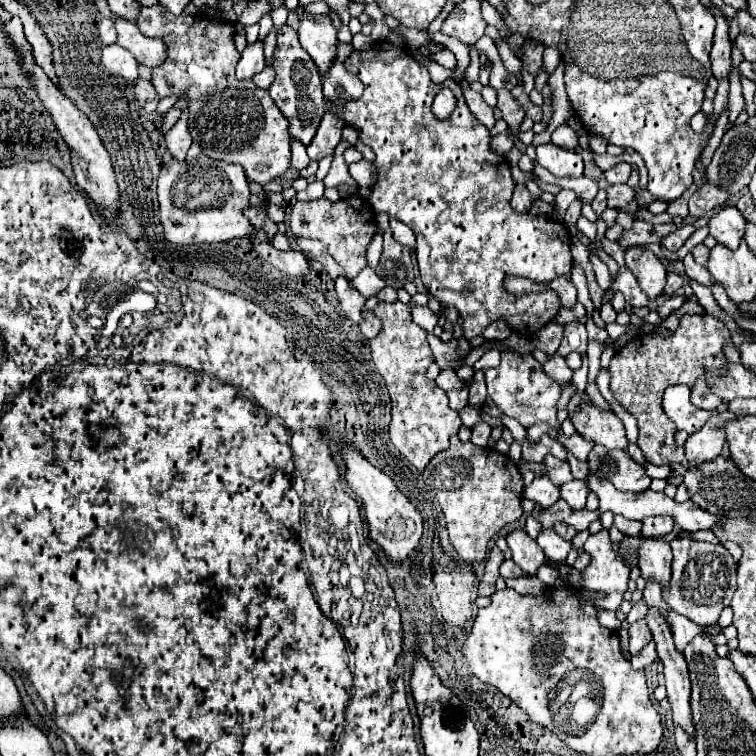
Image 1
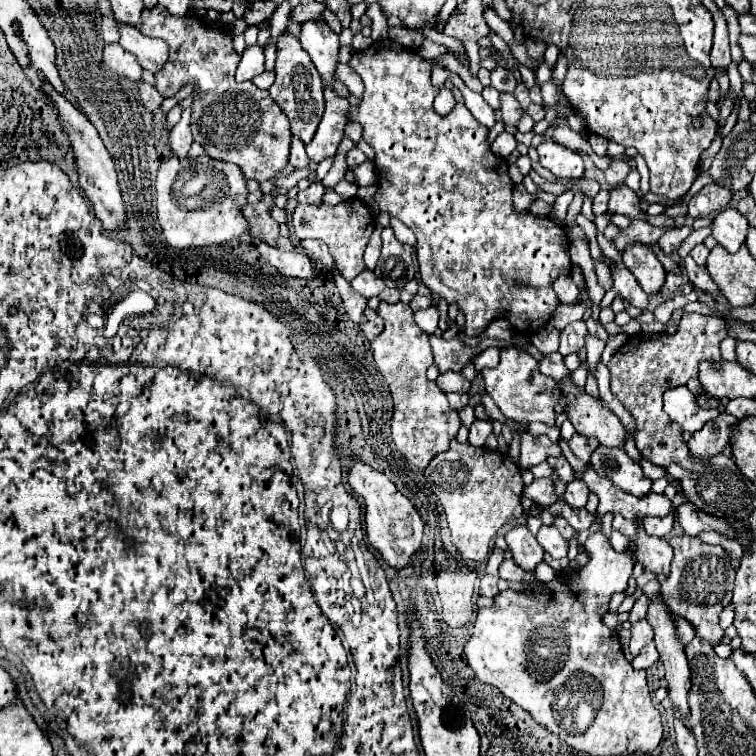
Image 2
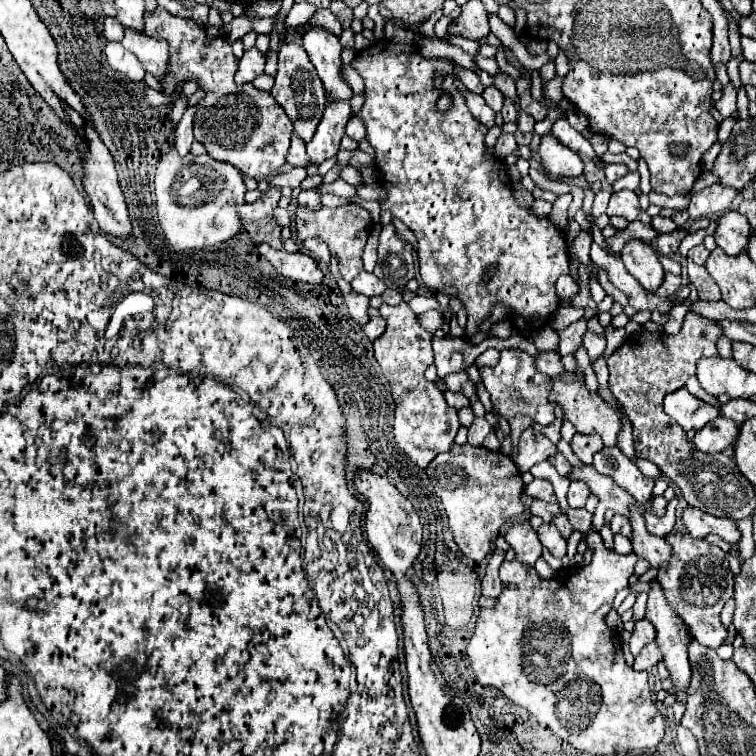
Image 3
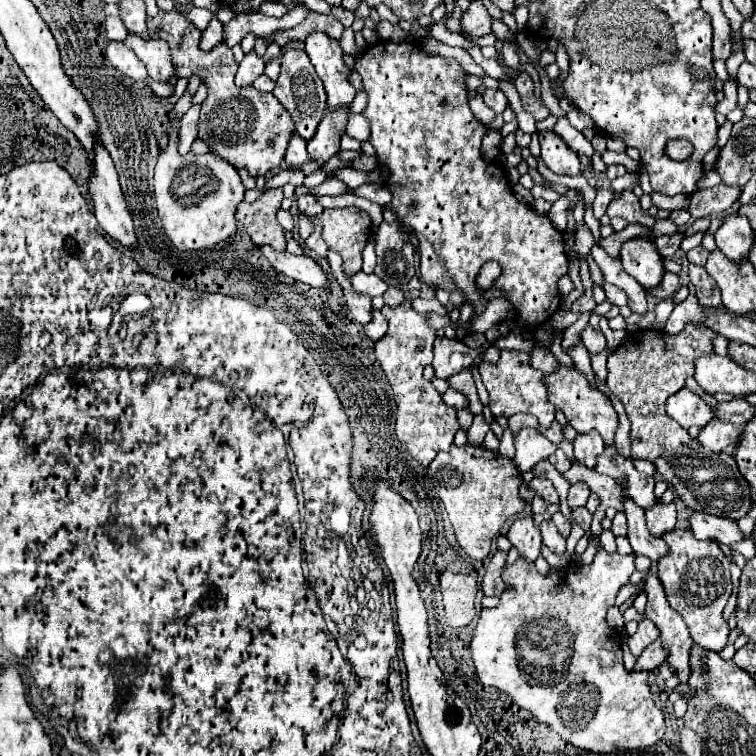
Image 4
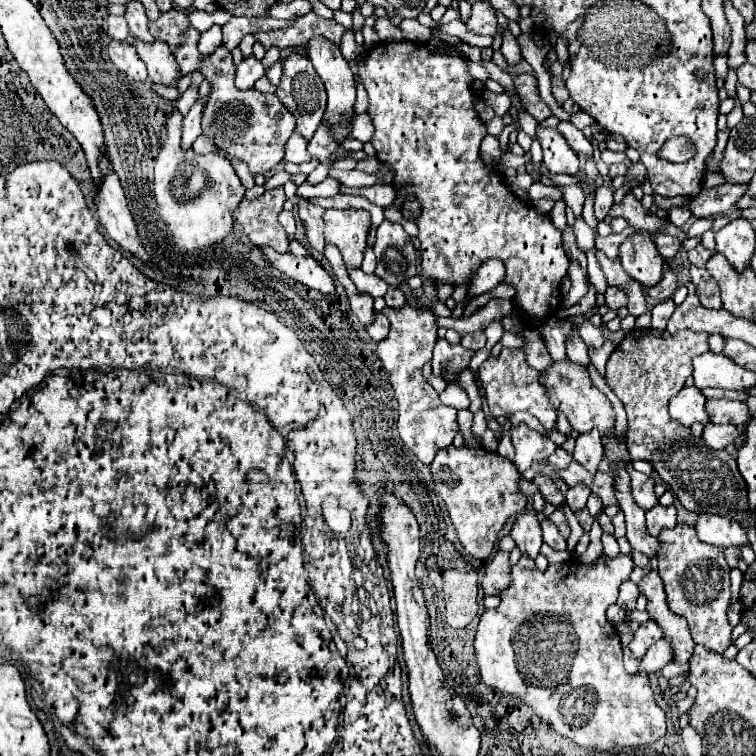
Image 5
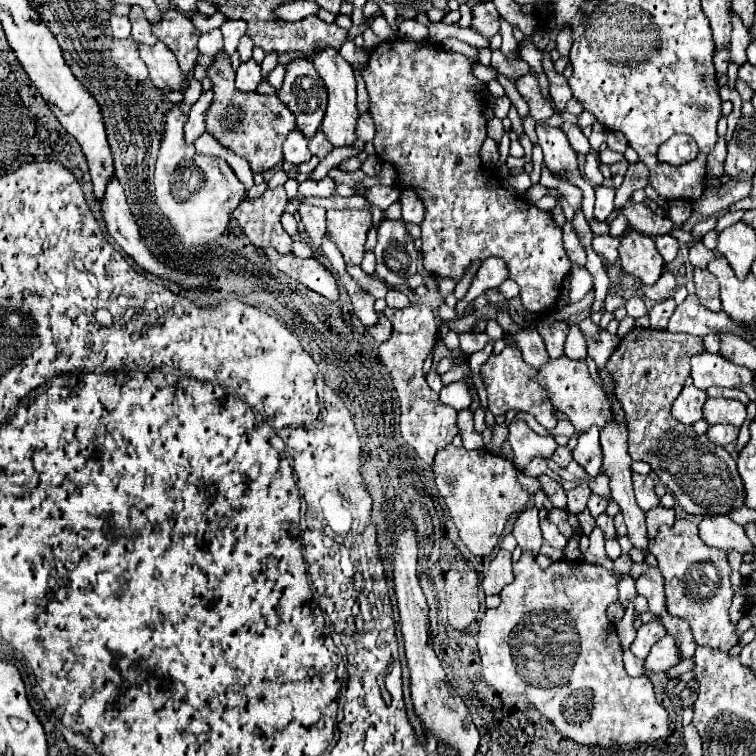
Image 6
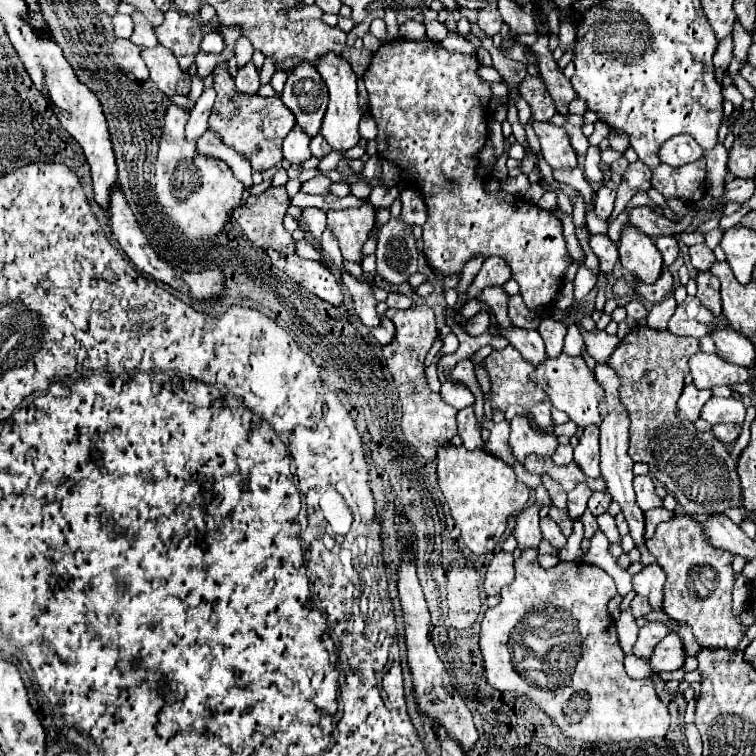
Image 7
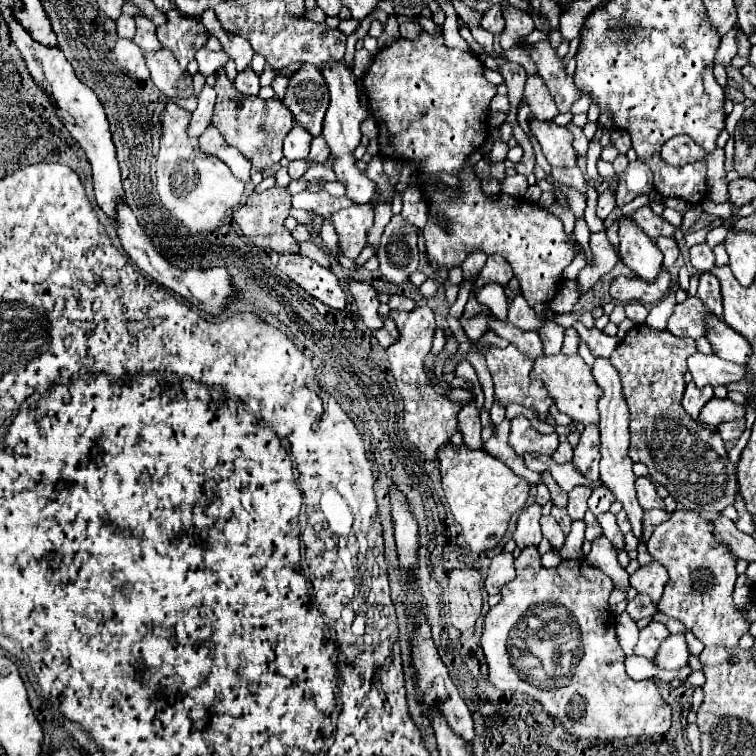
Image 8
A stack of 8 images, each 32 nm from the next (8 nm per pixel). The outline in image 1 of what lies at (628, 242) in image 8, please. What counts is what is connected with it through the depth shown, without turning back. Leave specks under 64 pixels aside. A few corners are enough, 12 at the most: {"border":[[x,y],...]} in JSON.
{"border":[[626,248],[626,266],[650,300],[664,294],[666,268],[650,250]]}

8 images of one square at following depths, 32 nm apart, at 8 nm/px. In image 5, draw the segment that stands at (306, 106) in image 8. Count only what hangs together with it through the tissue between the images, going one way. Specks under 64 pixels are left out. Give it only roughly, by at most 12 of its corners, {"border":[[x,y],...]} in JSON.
{"border":[[306,54],[284,58],[276,96],[312,138],[327,94]]}

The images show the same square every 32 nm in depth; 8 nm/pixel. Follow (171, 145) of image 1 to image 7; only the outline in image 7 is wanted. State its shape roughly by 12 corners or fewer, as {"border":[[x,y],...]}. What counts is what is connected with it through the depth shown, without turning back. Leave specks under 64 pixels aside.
{"border":[[206,88],[190,110],[186,138],[198,140],[208,128],[214,88]]}

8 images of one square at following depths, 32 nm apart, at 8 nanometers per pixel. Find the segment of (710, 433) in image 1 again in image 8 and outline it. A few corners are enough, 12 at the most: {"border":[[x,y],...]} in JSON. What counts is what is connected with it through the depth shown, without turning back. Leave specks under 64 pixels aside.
{"border":[[744,420],[724,422],[716,428],[724,442],[740,438]]}

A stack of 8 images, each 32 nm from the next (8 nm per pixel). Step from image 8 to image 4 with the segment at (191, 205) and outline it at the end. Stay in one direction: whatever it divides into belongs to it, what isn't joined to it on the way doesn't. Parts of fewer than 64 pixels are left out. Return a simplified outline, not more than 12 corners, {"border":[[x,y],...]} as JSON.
{"border":[[158,156],[158,216],[177,250],[236,234],[246,188],[216,156]]}

